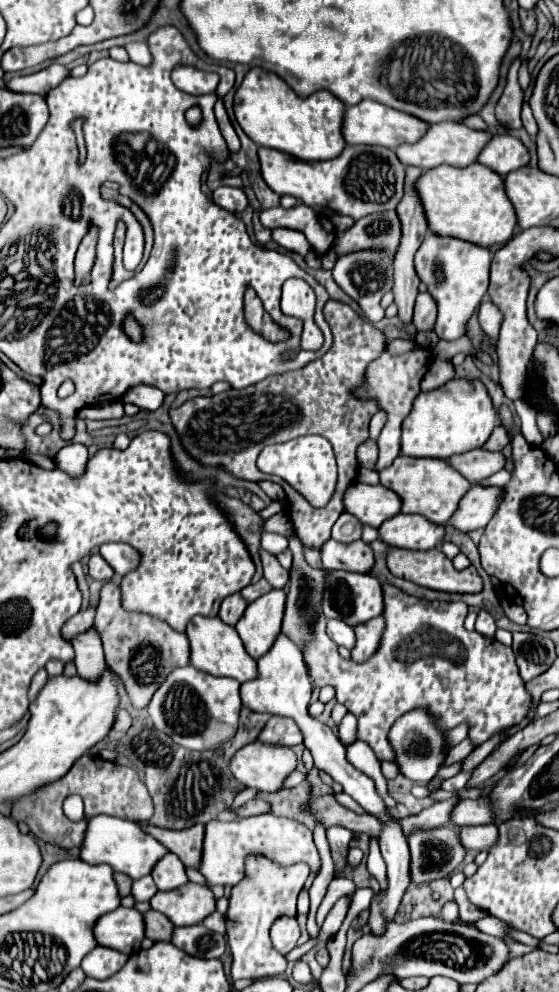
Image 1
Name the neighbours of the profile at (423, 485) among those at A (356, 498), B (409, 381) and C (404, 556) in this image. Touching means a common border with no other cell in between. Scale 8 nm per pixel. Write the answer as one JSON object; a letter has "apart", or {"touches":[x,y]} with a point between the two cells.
{"A":{"touches":[395,492]},"B":{"touches":[389,465]},"C":"apart"}

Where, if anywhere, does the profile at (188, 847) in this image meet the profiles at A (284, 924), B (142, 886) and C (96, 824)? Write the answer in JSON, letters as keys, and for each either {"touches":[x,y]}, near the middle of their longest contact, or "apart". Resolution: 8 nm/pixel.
{"A":"apart","B":"apart","C":{"touches":[155,839]}}

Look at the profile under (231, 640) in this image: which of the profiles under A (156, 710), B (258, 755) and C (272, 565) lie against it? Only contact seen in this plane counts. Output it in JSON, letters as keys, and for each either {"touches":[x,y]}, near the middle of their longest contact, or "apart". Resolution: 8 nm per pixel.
{"A":{"touches":[214,675]},"B":"apart","C":"apart"}

